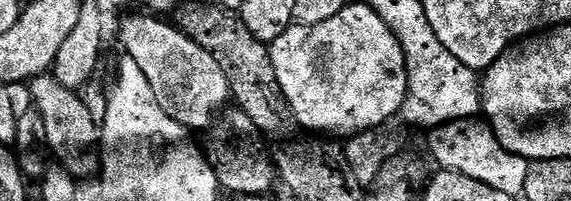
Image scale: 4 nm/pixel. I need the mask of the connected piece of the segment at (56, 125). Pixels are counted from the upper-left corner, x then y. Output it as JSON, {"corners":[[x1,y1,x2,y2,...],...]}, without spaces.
{"corners":[[54,74,38,75,30,80,31,99,33,107,43,115,45,133,47,134,46,146,55,150,55,155,60,164,68,169,75,167,91,167,95,163,95,147,101,143,101,127,89,108,83,104,82,94,76,93,72,88,61,85]]}

